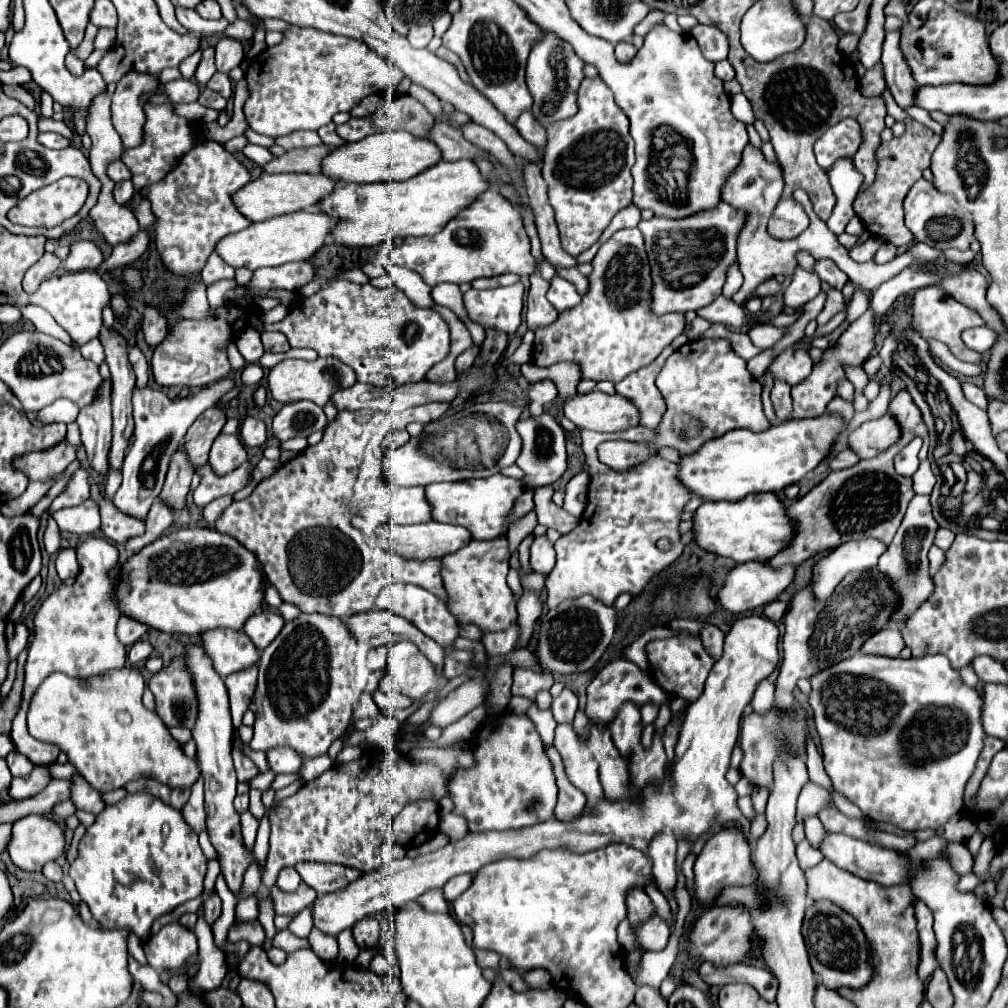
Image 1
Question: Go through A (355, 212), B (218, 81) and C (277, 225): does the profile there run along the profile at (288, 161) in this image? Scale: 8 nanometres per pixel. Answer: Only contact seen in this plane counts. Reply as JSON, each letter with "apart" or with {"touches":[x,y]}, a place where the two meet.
{"A":"apart","B":"apart","C":"apart"}

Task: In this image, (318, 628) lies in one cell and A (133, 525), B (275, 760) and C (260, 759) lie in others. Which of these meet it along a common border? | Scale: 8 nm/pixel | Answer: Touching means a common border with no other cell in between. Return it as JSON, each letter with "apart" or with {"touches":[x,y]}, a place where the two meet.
{"A":"apart","B":{"touches":[288,747]},"C":{"touches":[255,750]}}

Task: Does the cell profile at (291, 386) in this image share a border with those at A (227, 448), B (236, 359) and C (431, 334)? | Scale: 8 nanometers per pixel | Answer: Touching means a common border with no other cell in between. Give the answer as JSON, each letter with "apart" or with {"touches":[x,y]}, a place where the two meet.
{"A":"apart","B":"apart","C":{"touches":[342,363]}}

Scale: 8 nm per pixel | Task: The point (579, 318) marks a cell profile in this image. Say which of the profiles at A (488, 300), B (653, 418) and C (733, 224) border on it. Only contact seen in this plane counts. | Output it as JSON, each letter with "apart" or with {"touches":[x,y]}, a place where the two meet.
{"A":"apart","B":{"touches":[644,366]},"C":{"touches":[651,280]}}

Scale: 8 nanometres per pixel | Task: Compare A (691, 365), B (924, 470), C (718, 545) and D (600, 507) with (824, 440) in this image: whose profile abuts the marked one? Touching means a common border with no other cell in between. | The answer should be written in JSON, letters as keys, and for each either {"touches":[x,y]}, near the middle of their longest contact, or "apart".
{"A":{"touches":[725,433]},"B":"apart","C":{"touches":[741,499]},"D":{"touches":[683,483]}}

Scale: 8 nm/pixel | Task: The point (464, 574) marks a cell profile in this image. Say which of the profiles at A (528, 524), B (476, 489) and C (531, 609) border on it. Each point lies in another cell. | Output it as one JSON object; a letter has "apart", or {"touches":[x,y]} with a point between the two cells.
{"A":{"touches":[508,544]},"B":{"touches":[489,539]},"C":{"touches":[516,610]}}

